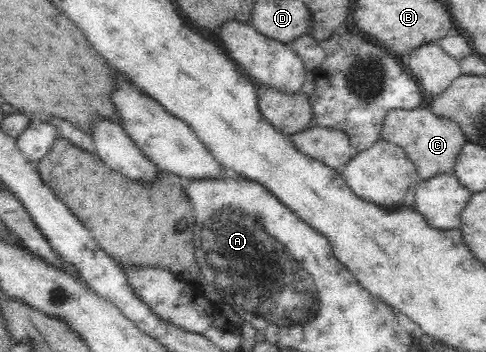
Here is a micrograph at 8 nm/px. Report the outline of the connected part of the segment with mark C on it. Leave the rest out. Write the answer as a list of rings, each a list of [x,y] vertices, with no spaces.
[[[421,107],[388,111],[381,126],[380,139],[402,147],[422,180],[453,171],[461,148],[467,142],[458,123],[437,117],[430,108]]]

